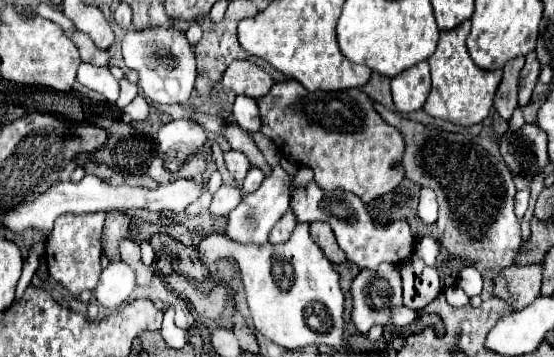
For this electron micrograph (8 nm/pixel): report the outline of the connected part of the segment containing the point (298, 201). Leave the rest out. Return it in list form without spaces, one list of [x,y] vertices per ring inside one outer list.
[[[311,181],[305,189],[297,189],[293,193],[293,213],[297,221],[329,223],[347,259],[357,263],[363,269],[377,269],[381,263],[399,265],[407,261],[415,251],[415,239],[409,231],[407,221],[395,221],[389,227],[377,229],[371,215],[367,213],[365,203],[357,199],[357,195],[347,193],[347,191],[323,191],[321,187],[317,187],[315,181]]]

